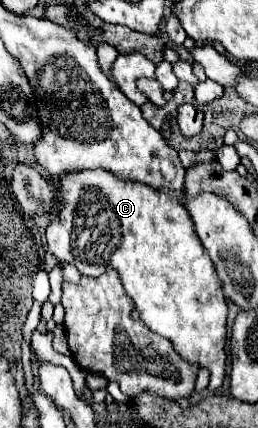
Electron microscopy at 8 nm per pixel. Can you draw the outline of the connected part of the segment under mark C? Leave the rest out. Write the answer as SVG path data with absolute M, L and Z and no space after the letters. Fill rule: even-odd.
M103 169L61 175L61 197L65 199L61 211L51 217L47 227L49 251L61 263L73 263L81 275L97 277L103 269L117 269L127 295L133 299L139 319L157 335L169 339L173 349L191 365L209 369L209 389L215 391L223 385L227 353L227 301L215 273L215 267L195 235L193 221L185 211L181 197L173 191L159 193L143 183L123 181Z

